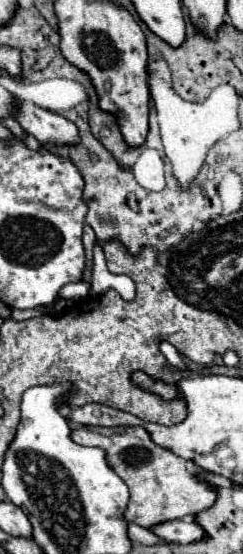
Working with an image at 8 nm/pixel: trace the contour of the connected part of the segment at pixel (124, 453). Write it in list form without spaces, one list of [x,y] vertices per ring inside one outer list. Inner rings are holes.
[[[79,425],[73,431],[73,441],[79,445],[103,447],[107,451],[107,459],[111,467],[129,485],[130,498],[125,511],[125,519],[129,523],[137,523],[149,529],[171,519],[197,515],[209,509],[217,499],[215,485],[201,477],[203,469],[199,465],[153,443],[151,435],[143,427],[83,427]]]

